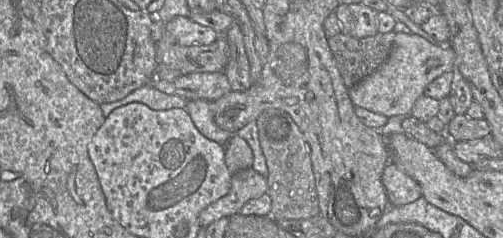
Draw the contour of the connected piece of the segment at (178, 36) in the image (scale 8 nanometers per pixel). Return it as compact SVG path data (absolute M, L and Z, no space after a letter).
M177 16L164 24L164 30L170 33L180 46L210 45L218 39L211 28L200 25L188 17Z

